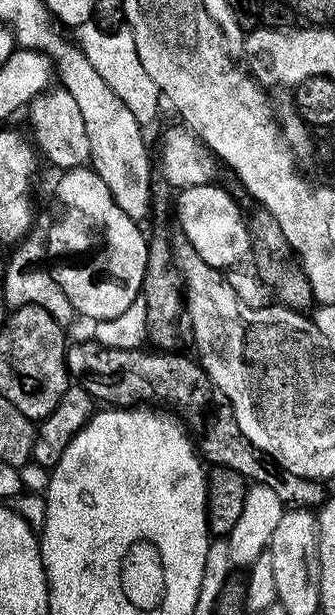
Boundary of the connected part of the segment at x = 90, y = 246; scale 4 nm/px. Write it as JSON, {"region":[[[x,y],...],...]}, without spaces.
{"region":[[[90,166],[64,170],[61,177],[59,203],[63,206],[63,212],[52,225],[51,231],[46,232],[49,263],[54,270],[57,285],[61,285],[76,316],[84,315],[90,321],[119,317],[141,295],[147,269],[148,236],[143,236],[139,228],[142,226],[130,219],[121,205],[117,205],[109,185],[105,185],[105,181]]]}

